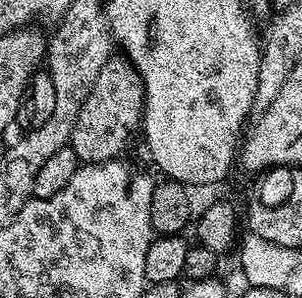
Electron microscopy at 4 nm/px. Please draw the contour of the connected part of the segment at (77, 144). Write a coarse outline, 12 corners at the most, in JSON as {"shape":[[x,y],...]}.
{"shape":[[124,56],[95,76],[75,124],[78,163],[124,155],[145,89]]}

